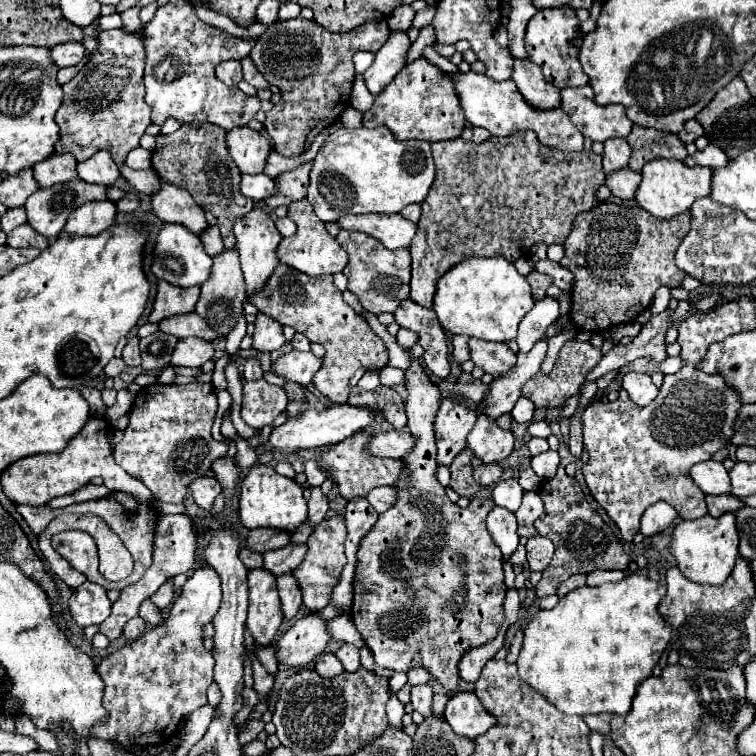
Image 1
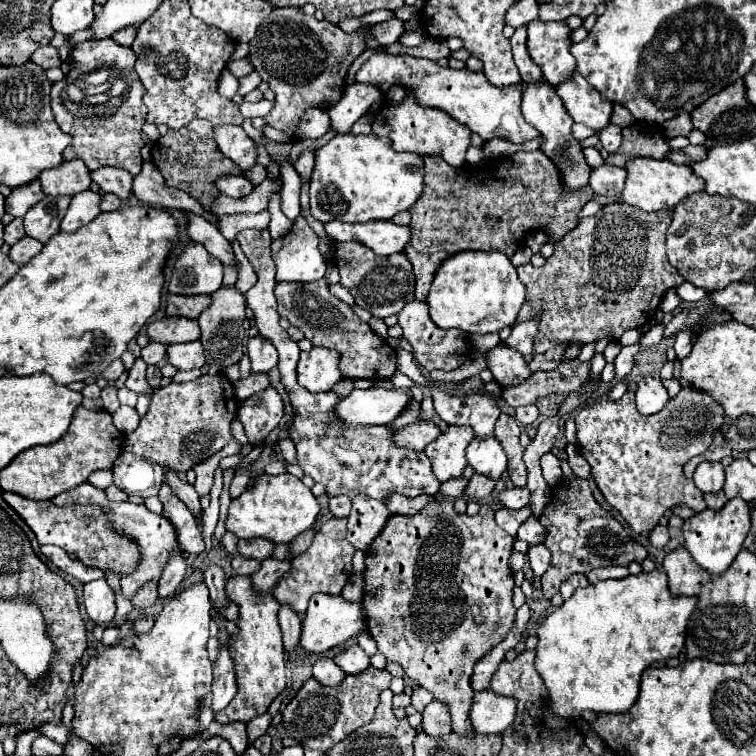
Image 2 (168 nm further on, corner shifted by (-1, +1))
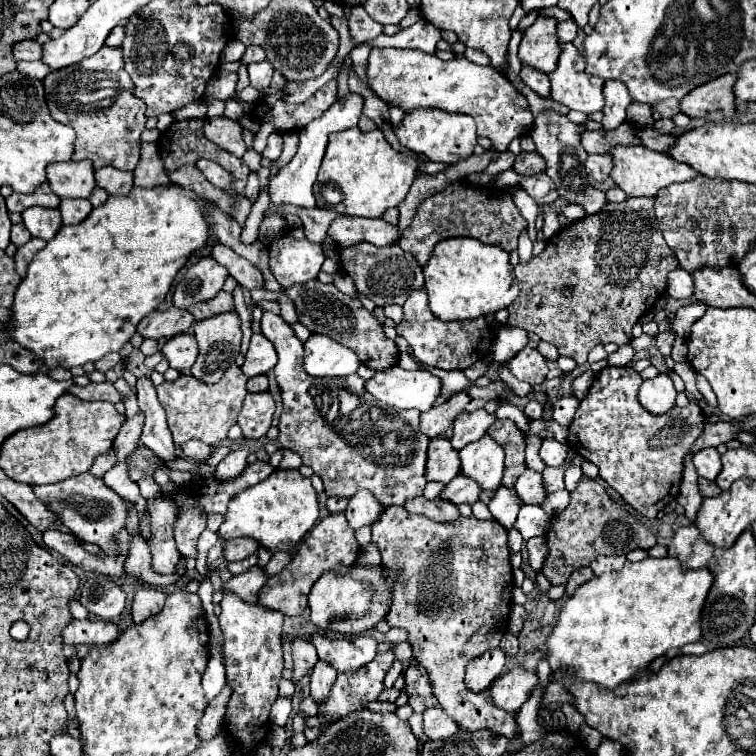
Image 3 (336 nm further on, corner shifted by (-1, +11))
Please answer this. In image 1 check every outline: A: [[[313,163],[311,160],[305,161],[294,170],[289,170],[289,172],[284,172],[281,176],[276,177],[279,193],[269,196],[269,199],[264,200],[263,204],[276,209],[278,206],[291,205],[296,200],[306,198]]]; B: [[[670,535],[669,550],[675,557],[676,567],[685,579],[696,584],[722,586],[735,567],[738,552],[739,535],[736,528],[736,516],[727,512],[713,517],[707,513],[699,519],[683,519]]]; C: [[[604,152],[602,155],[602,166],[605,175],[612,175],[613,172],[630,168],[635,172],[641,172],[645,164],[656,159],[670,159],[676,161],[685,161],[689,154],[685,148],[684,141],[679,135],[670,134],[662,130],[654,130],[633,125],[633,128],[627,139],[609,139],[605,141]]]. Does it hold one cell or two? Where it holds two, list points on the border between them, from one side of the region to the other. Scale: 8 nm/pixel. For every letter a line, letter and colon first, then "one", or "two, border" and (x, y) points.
A: one
B: one
C: two, border (627, 139), (626, 141), (631, 151), (628, 167)

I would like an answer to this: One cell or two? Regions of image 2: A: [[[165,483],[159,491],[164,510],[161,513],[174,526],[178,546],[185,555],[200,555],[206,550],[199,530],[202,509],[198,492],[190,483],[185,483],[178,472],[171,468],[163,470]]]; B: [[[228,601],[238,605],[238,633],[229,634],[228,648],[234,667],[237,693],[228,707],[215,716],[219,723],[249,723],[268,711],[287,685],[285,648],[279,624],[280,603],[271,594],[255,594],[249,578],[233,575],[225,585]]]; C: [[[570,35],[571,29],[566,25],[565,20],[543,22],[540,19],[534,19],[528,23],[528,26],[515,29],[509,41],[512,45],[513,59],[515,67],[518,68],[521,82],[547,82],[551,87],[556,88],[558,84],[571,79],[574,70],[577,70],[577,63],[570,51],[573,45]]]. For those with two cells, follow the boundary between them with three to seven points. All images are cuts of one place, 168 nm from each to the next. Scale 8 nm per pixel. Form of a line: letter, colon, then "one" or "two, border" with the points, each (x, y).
A: two, border (165, 482), (182, 501), (199, 520)
B: one
C: two, border (527, 26), (525, 40), (527, 54), (540, 69), (545, 81)

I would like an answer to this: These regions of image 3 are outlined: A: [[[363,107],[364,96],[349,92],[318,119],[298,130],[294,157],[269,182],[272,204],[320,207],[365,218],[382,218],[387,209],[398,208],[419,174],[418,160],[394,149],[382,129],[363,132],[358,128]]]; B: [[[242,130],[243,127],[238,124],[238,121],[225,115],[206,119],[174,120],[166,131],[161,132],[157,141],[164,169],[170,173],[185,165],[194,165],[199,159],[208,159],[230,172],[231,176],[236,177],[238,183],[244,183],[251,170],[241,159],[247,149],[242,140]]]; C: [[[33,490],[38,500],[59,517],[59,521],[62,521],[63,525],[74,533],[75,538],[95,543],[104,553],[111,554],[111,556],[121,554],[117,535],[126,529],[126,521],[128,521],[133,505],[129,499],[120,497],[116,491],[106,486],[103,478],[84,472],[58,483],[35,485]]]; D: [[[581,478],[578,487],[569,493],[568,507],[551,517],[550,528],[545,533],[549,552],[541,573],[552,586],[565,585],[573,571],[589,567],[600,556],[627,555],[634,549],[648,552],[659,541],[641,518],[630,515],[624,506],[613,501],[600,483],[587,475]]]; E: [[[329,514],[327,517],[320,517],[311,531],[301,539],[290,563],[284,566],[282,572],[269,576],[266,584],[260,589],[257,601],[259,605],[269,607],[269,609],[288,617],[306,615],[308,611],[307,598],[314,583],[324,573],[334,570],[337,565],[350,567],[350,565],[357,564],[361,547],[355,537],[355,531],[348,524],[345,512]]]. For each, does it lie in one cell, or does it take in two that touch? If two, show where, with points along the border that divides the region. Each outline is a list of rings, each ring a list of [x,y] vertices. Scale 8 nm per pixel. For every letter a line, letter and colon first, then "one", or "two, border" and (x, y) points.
A: two, border (356, 126), (334, 131), (326, 139), (324, 154), (312, 186), (312, 194), (317, 206)
B: two, border (205, 119), (202, 126), (203, 134), (209, 140), (240, 158)
C: one
D: one
E: one

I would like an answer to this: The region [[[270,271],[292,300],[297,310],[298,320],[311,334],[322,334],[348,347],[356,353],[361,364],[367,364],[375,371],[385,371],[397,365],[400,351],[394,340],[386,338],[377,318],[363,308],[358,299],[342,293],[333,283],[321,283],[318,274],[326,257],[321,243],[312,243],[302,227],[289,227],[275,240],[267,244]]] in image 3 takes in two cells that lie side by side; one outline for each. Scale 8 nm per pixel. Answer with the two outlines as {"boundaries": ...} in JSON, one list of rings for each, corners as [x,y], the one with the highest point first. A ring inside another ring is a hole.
{"boundaries":[[[[289,227],[267,244],[270,271],[282,289],[316,279],[326,257],[321,243],[312,243],[302,227]]],[[[318,278],[305,284],[292,285],[284,290],[297,310],[298,320],[311,334],[322,334],[348,347],[356,353],[361,364],[367,364],[375,371],[385,371],[397,365],[400,351],[394,340],[386,338],[382,325],[377,318],[363,308],[358,299],[342,293],[333,283],[321,283]]]]}

